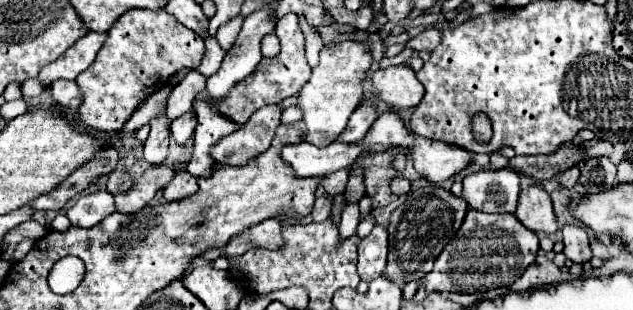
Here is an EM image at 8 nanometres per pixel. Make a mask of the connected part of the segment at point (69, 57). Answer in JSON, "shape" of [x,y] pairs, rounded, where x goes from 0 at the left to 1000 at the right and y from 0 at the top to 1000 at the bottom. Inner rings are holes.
{"shape":[[[150,103],[131,116],[100,181],[93,181],[87,200],[74,206],[74,219],[65,219],[65,232],[58,245],[62,265],[71,284],[77,284],[87,258],[118,258],[125,232],[137,226],[147,206],[166,123],[169,123],[169,110],[150,110]]]}

